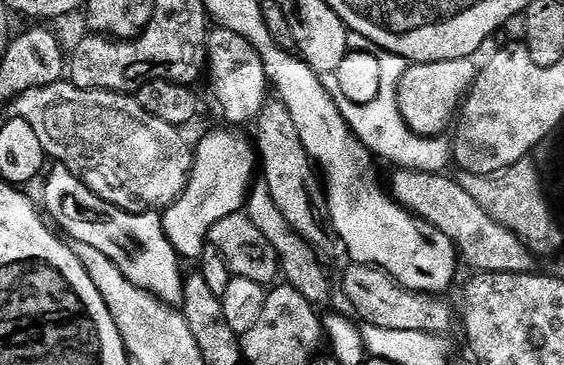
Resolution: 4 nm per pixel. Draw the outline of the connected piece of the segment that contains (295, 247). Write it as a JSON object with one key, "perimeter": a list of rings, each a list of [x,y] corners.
{"perimeter":[[[258,183],[251,188],[250,195],[246,199],[244,212],[252,223],[256,223],[256,228],[264,234],[264,239],[272,243],[272,247],[278,256],[281,276],[285,284],[296,287],[304,299],[308,299],[316,307],[321,306],[321,301],[326,301],[330,297],[330,281],[326,278],[323,262],[318,260],[317,255],[312,251],[312,247],[306,240],[297,233],[284,219],[280,212],[280,207],[276,207],[276,202],[272,199],[272,191],[268,191],[265,183]]]}

